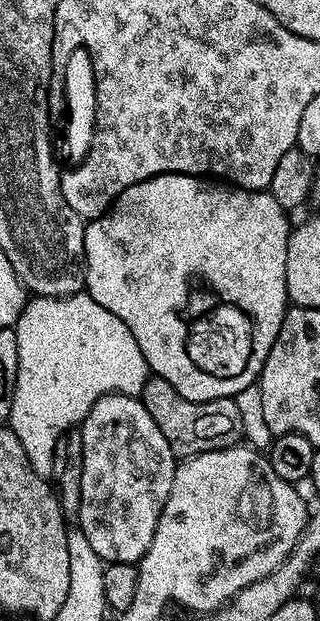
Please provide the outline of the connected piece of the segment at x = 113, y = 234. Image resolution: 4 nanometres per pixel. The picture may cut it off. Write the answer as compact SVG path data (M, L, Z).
M156 175L147 181L139 181L135 185L131 185L127 189L123 189L123 193L119 193L119 197L114 199L111 209L97 219L88 220L85 223L85 286L84 290L95 301L99 301L99 305L103 305L103 309L107 309L107 313L115 313L115 317L119 317L119 321L123 321L123 325L127 325L127 329L131 329L131 337L135 337L135 341L139 345L139 349L143 353L143 357L147 361L150 372L156 378L167 381L171 384L180 395L187 397L191 401L211 401L212 399L227 399L235 397L243 389L254 386L261 378L261 370L263 369L263 361L267 361L267 353L271 353L271 345L275 345L275 337L279 337L279 329L283 325L283 317L289 303L289 294L287 293L287 245L289 244L289 236L291 234L290 216L285 208L279 205L279 201L275 201L275 197L269 194L268 190L248 191L242 187L232 185L221 185L225 187L216 187L216 182L210 181L208 178L200 175Z

